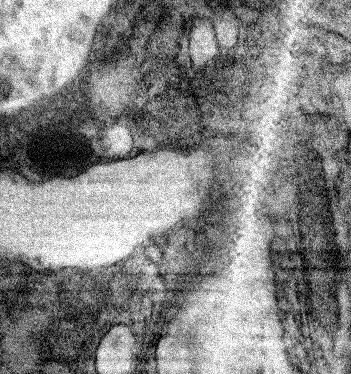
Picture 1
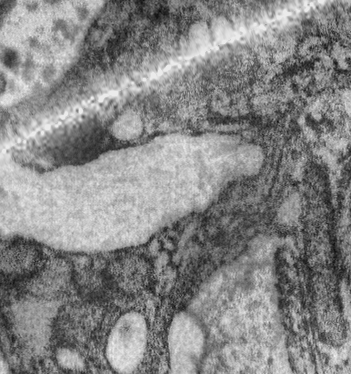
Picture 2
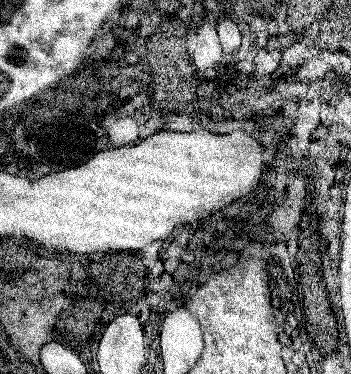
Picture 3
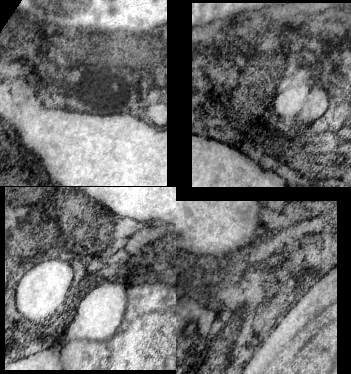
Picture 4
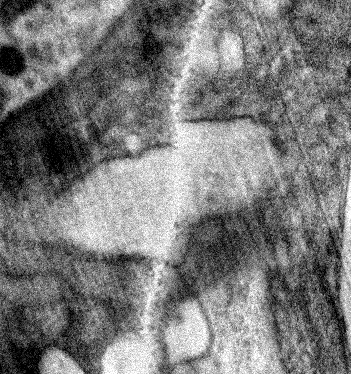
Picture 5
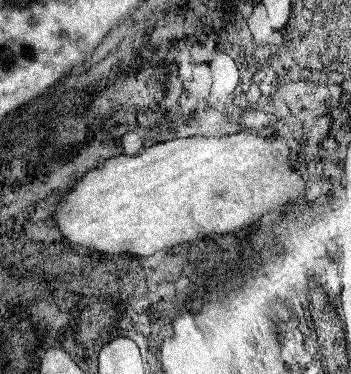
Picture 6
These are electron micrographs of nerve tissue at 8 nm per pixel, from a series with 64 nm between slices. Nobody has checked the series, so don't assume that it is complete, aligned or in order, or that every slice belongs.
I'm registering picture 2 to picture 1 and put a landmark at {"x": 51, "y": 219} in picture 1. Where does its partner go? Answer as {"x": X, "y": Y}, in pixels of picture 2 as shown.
{"x": 62, "y": 205}

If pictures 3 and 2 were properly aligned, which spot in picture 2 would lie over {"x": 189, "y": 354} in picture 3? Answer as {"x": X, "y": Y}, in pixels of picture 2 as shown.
{"x": 197, "y": 351}

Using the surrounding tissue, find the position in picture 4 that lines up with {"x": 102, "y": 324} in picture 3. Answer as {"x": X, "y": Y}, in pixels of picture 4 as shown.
{"x": 42, "y": 254}

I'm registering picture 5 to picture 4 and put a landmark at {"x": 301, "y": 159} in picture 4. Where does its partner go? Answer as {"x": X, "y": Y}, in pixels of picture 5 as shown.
{"x": 251, "y": 92}

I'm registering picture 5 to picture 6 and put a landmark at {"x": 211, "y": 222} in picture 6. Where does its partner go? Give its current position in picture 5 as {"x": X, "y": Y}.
{"x": 219, "y": 207}

